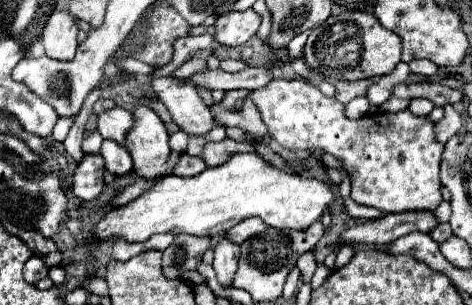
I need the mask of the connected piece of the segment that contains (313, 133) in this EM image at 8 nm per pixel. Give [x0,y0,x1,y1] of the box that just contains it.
[251,79,443,213]

